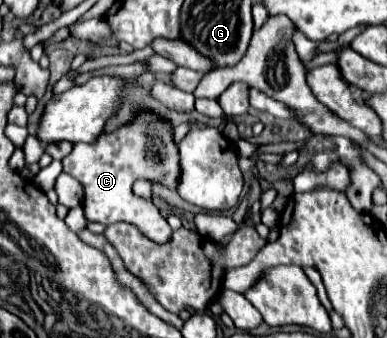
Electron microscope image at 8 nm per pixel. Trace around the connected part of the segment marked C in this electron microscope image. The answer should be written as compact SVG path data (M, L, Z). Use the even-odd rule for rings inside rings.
M141 111L127 125L111 133L101 133L99 139L93 143L75 143L73 151L63 159L63 171L83 185L85 191L83 209L87 221L105 225L123 221L135 225L153 243L163 245L171 241L173 229L159 215L155 203L139 199L131 191L137 179L151 179L151 183L177 189L181 175L179 147L173 141L173 127L169 121L161 119L153 111ZM151 139L159 139L159 147L163 147L163 151L159 151L159 163L155 163L155 159L151 159L151 151L147 151L147 143Z

